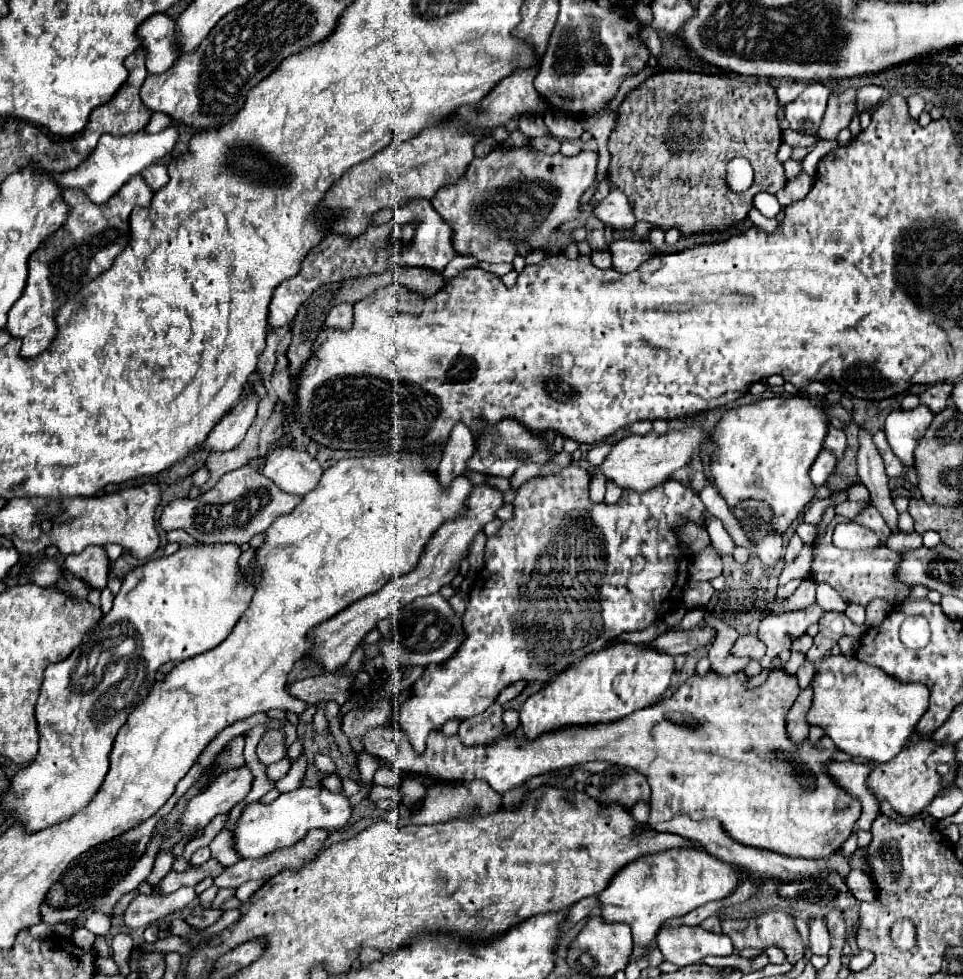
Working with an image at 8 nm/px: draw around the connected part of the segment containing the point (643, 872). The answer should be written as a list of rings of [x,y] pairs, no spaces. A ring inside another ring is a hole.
[[[668,849],[654,855],[644,855],[624,869],[610,881],[610,885],[598,895],[600,897],[600,911],[608,923],[628,923],[632,927],[634,939],[634,953],[632,961],[644,957],[646,947],[656,939],[662,923],[666,919],[682,917],[696,907],[718,901],[728,897],[742,881],[744,869],[732,867],[706,851],[698,849]]]

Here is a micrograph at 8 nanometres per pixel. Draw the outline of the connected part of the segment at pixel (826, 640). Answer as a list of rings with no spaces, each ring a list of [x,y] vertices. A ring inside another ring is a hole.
[[[824,613],[820,623],[818,623],[818,635],[814,637],[814,645],[810,647],[810,651],[806,653],[806,659],[810,659],[812,663],[820,661],[826,651],[830,651],[838,639],[842,635],[852,635],[852,637],[860,637],[864,633],[864,627],[854,625],[844,613]]]

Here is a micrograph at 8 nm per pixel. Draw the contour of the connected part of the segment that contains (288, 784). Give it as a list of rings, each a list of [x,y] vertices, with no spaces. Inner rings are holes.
[[[302,753],[301,756],[292,763],[292,767],[286,775],[280,781],[275,783],[275,787],[283,794],[297,789],[301,780],[305,776],[307,769],[307,758]]]

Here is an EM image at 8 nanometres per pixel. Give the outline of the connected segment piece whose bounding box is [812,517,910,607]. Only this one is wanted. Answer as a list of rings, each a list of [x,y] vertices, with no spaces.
[[[834,517],[826,525],[826,533],[818,541],[818,549],[814,553],[812,563],[812,579],[816,583],[828,583],[840,593],[846,603],[856,603],[862,607],[866,607],[874,599],[884,599],[890,605],[902,603],[910,593],[910,585],[904,585],[900,583],[900,579],[896,579],[896,567],[902,559],[900,553],[894,553],[884,545],[872,551],[838,551],[838,547],[834,547],[832,543],[832,531],[840,521],[842,517]]]

